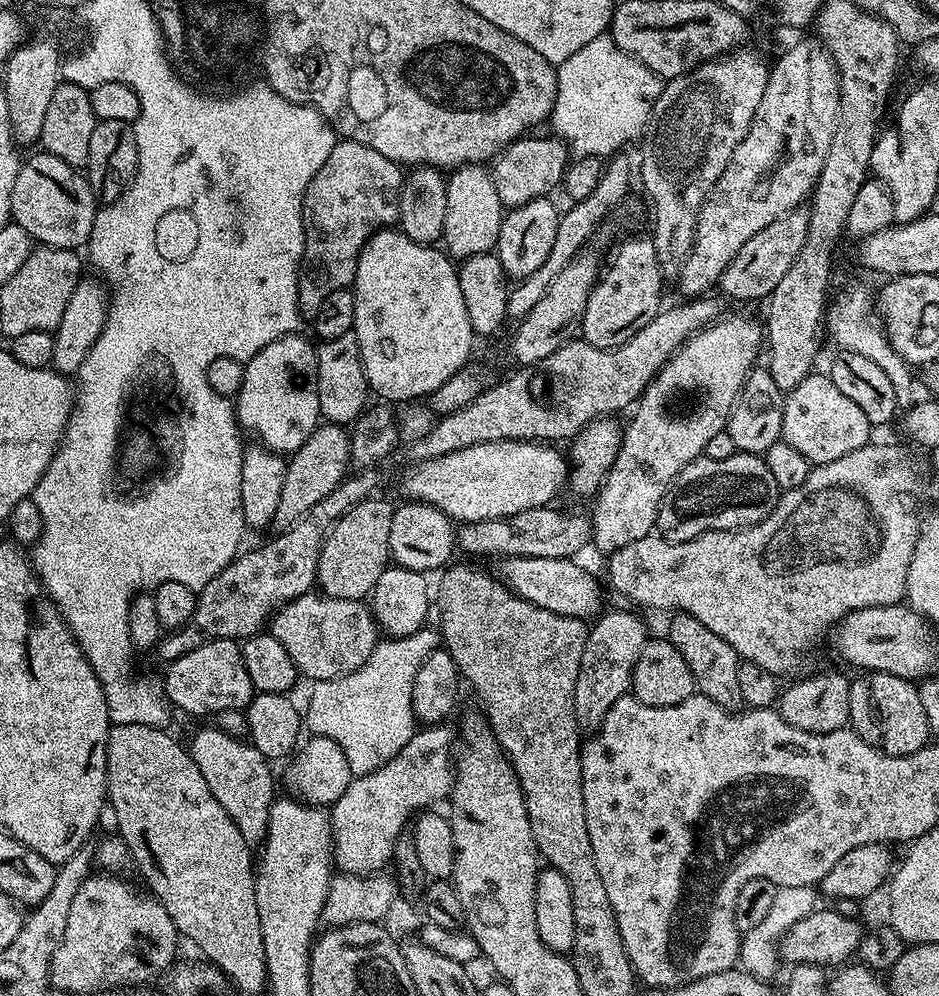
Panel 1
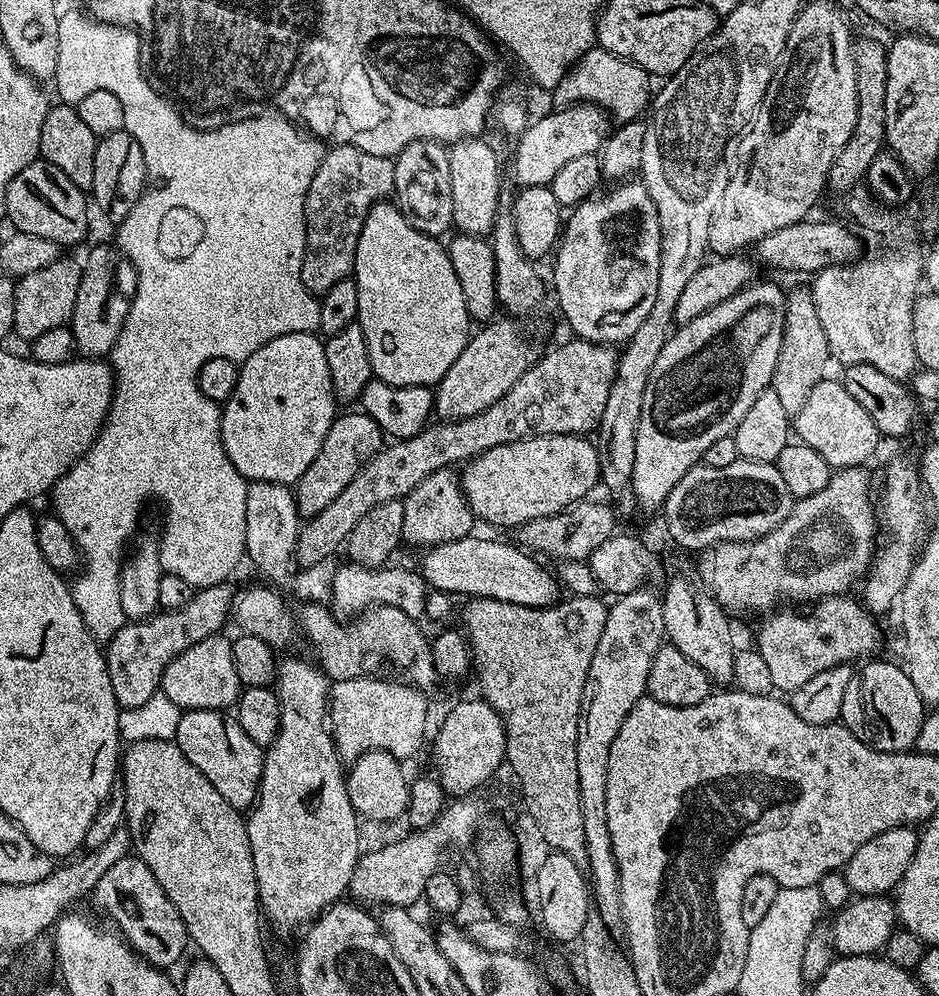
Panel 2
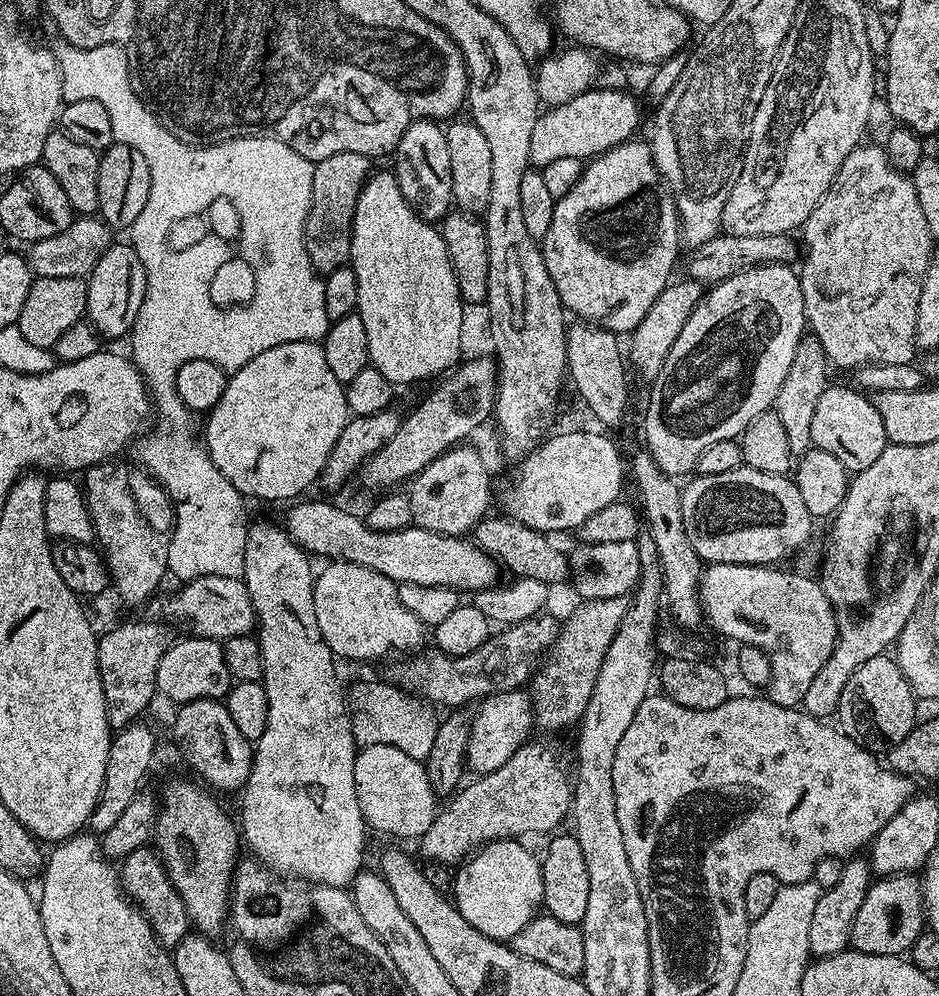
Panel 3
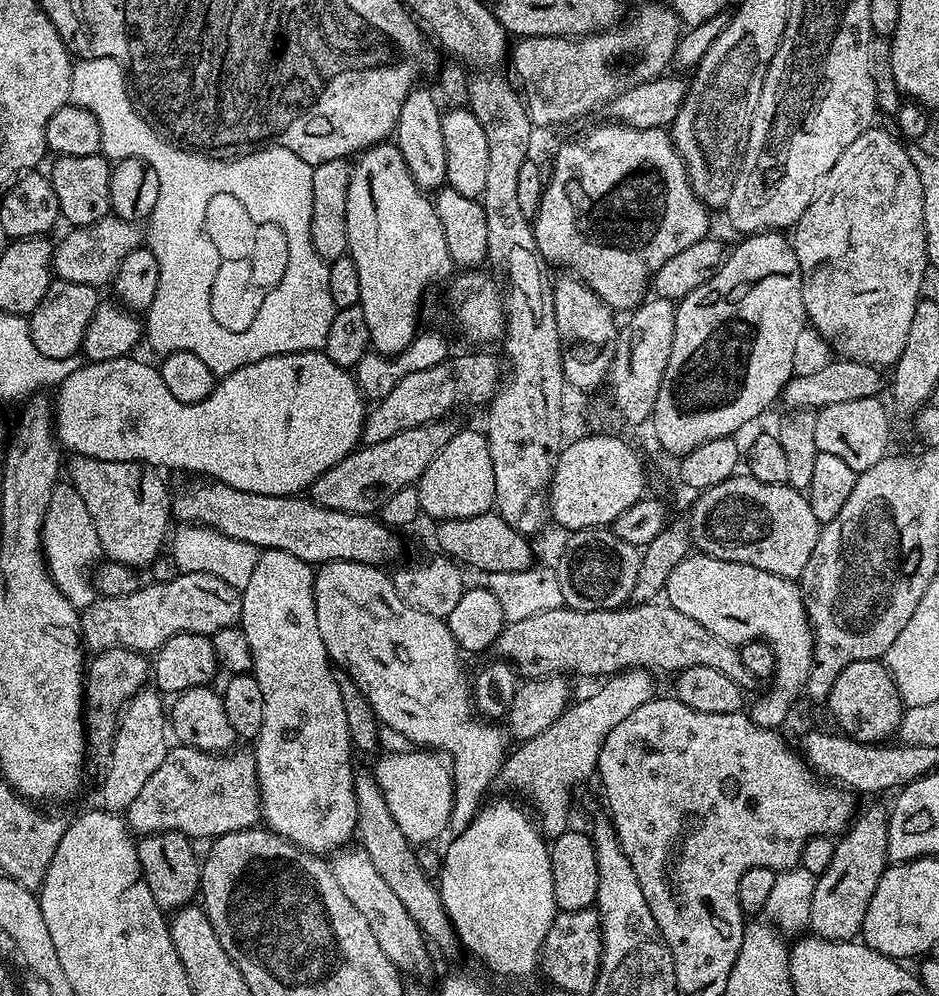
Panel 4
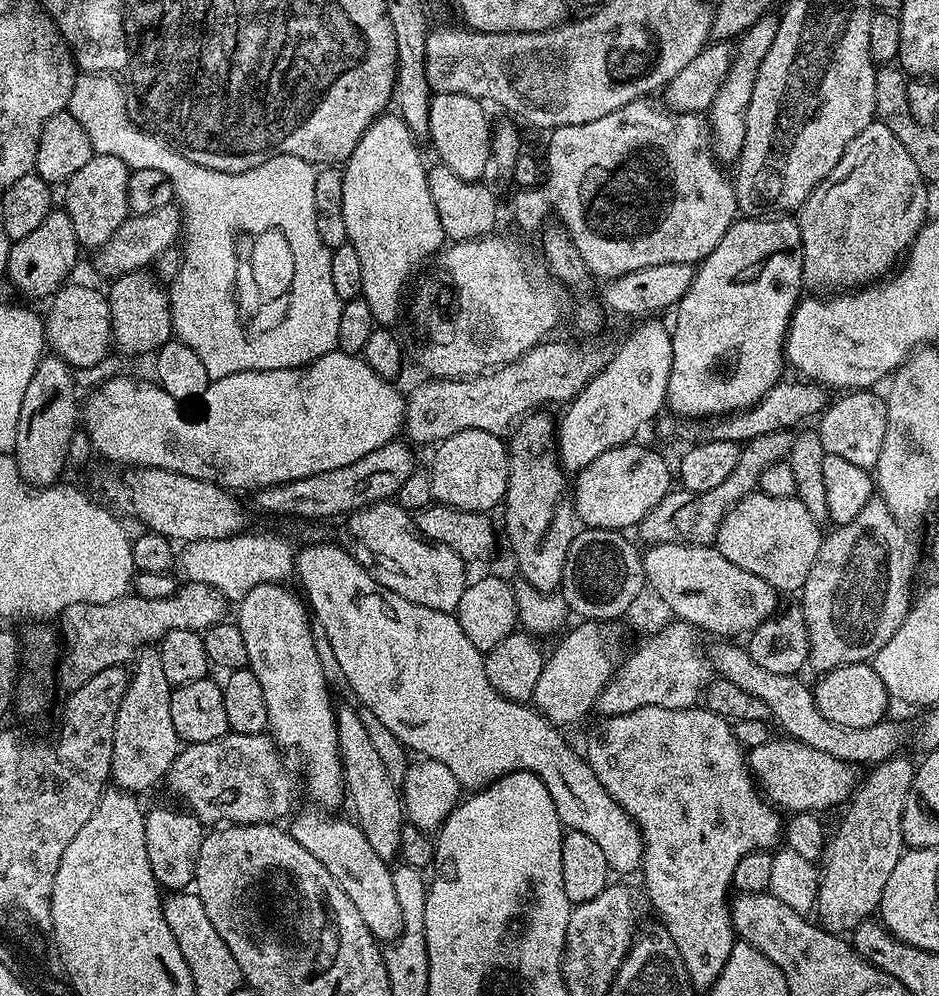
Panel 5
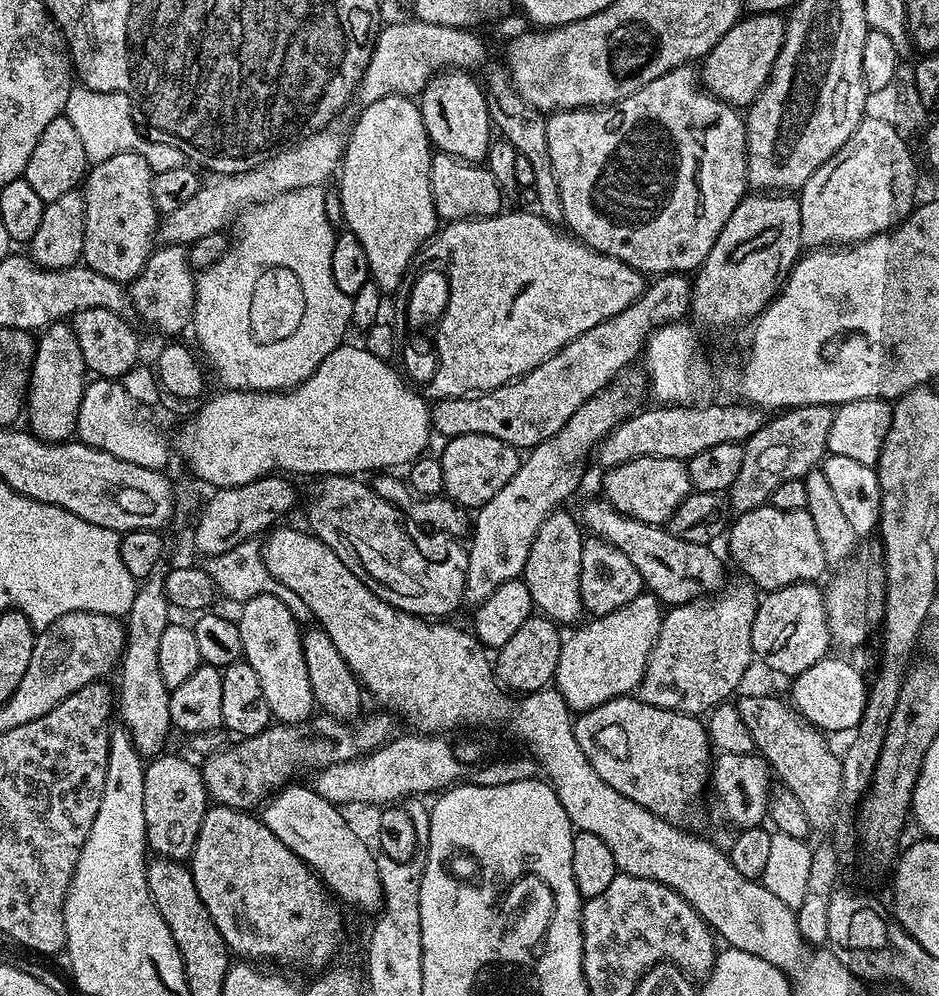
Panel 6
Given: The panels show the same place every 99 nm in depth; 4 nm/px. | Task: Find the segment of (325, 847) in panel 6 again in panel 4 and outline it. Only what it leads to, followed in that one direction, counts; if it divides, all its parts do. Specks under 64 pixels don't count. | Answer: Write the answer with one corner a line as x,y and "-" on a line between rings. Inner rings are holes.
345,846
331,857
330,867
334,878
338,878
338,886
342,886
342,894
346,894
346,898
350,898
350,902
354,902
354,906
362,913
362,918
366,918
370,930
374,930
374,939
378,946
382,946
382,954
390,958
392,965
405,977
424,978
420,976
430,975
433,953
424,939
424,932
414,922
414,918
410,918
398,894
390,890
386,878
378,874
370,854
366,854
366,850
359,846

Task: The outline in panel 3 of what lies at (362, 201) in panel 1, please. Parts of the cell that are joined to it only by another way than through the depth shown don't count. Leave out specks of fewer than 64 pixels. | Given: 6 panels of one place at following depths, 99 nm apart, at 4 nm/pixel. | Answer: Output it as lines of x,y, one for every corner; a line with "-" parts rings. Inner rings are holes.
349,152
315,161
312,201
304,227
304,245
316,272
327,274
349,263
352,254
354,210
358,206
358,194
373,171
372,164
369,157

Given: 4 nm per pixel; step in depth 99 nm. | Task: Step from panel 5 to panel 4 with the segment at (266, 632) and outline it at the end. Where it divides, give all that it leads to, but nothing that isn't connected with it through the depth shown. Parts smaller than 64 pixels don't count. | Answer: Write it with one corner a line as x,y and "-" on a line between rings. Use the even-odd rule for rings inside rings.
265,548
260,552
258,562
254,566
254,574
250,574
250,582
240,593
242,610
240,611
239,627
250,641
250,654
252,655
251,675
256,677
258,686
262,686
262,699
264,718
262,718
262,730
256,735
254,741
254,755
256,757
256,773
258,774
258,786
260,787
260,814
268,831
276,832
282,838
286,838
291,844
297,844
306,852
317,854
332,854
345,847
348,840
357,835
356,823
358,822
358,802
354,794
356,785
356,772
352,768
352,753
354,747
347,729
346,711
342,704
342,694
339,693
338,682
335,681
334,665
328,658
328,651
318,634
318,614
314,602
314,586
316,577
313,565
307,564
302,558
294,558
286,550
274,550

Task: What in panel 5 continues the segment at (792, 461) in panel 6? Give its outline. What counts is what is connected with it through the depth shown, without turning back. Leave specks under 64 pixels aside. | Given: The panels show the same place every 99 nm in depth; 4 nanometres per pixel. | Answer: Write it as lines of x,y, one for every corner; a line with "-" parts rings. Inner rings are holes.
791,431
771,432
762,434
758,438
747,441
741,447
738,466
726,477
726,482
722,486
714,486
714,490
695,493
693,502
688,508
687,515
690,517
686,530
684,531
687,543
711,545
716,538
716,528
726,518
726,514
743,496
749,496
751,492
757,491
760,479
765,470
772,464
787,457
792,449
794,439

